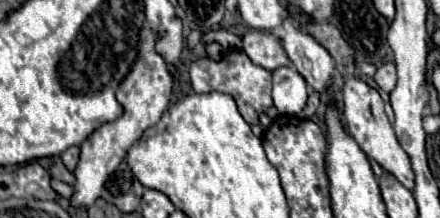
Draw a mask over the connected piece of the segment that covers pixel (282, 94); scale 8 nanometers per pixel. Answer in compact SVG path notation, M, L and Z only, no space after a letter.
M277 68L273 72L273 102L281 114L297 116L307 104L307 82L293 68Z

